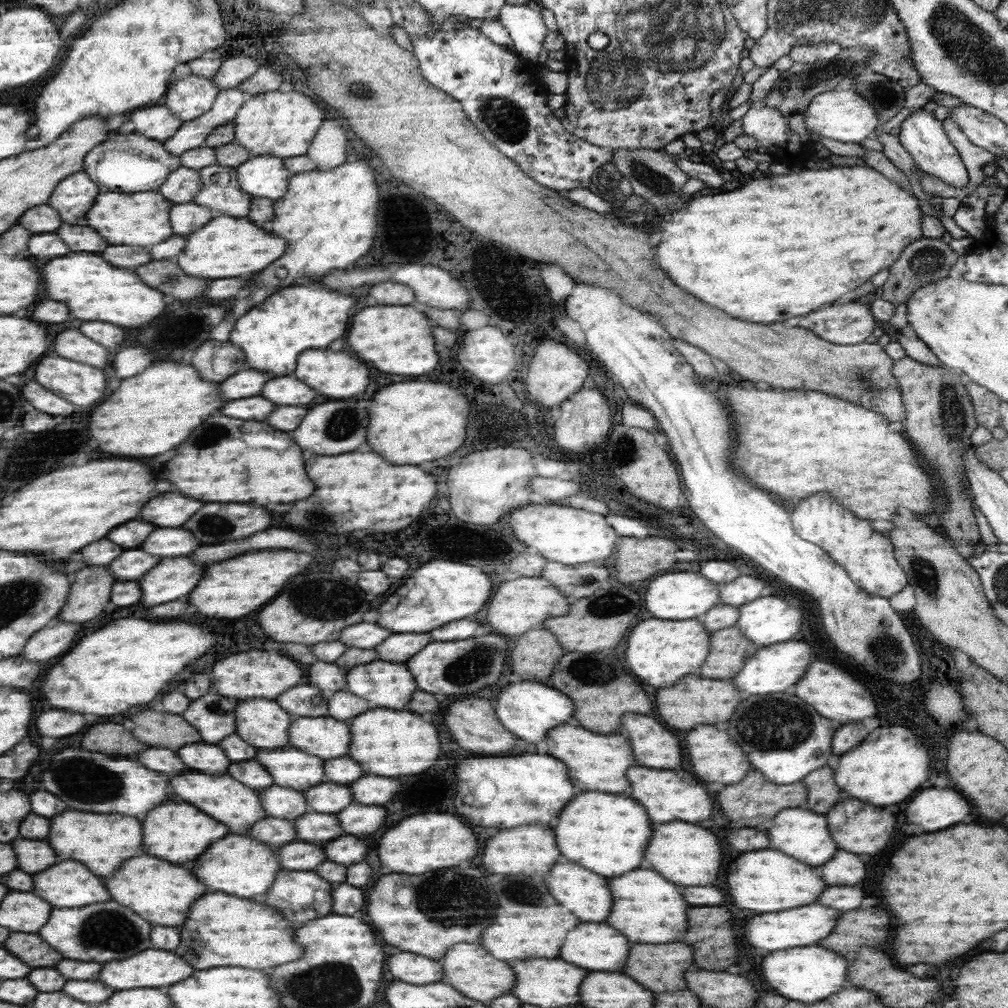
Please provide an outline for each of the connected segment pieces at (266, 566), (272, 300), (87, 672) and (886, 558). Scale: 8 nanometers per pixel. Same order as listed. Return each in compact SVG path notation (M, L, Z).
M264 550L236 556L232 560L212 564L212 572L208 572L204 584L200 584L196 592L192 592L190 604L196 606L198 614L210 618L242 618L252 610L272 602L284 588L284 582L288 582L288 578L292 576L298 576L310 564L310 554L288 550Z
M308 286L282 288L280 292L268 296L266 302L262 302L260 306L254 306L248 314L244 314L240 320L236 321L230 333L229 340L244 350L246 360L248 360L248 366L252 366L256 370L266 370L272 376L288 376L288 374L294 372L296 358L304 350L326 348L334 340L342 338L342 334L346 334L348 322L356 314L354 304L356 304L356 298L354 296L338 294L338 292L332 292L332 290L326 290L326 288L318 288L318 290L308 288Z
M120 618L112 624L96 630L90 636L84 636L76 648L60 664L48 670L48 676L42 680L42 696L46 704L52 708L84 712L84 714L98 714L98 716L112 716L118 712L128 710L130 706L140 706L152 702L168 684L170 680L180 674L190 662L198 660L214 646L216 638L212 628L190 624L190 622L154 622L144 618Z
M830 493L816 494L804 502L798 502L792 512L792 522L796 524L795 531L812 544L824 544L822 548L830 552L828 555L847 569L857 585L864 584L860 587L866 588L868 593L876 592L876 595L883 597L898 594L910 580L906 569L895 555L892 540L870 527L868 520L857 517L847 508L842 508L842 505Z

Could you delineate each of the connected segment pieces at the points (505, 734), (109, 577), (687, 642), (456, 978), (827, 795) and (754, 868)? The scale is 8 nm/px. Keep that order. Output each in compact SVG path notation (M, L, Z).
M476 695L454 698L448 704L448 710L444 714L446 726L452 734L452 738L460 744L460 748L468 750L468 752L476 752L476 754L498 754L504 755L506 752L510 754L516 748L516 742L520 739L508 728L497 715L493 701L484 700Z
M86 565L74 577L69 602L55 621L84 624L109 609L112 588L118 580L107 565Z
M698 619L642 620L628 636L628 668L632 668L632 672L636 672L636 676L640 676L640 680L650 686L674 686L686 674L700 674L700 668L712 648L711 634L712 632Z
M458 944L444 956L443 968L448 968L445 978L441 983L450 984L452 988L458 989L464 995L471 997L472 1000L480 1001L482 1004L489 1004L499 996L511 994L515 988L517 976L512 970L512 965L507 961L496 960L490 952L482 950L478 944Z
M829 766L812 771L802 781L808 789L808 809L826 814L837 802L849 797L848 793L836 786L835 770Z
M776 849L758 850L738 856L732 862L732 868L728 868L726 884L728 884L728 896L738 908L766 913L812 904L821 898L820 894L828 887L827 882L820 876L819 868L796 860L796 857Z

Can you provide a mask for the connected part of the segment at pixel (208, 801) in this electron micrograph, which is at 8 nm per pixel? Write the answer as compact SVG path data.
M184 772L184 776L172 778L172 788L176 788L176 796L184 802L196 804L198 808L204 808L210 816L216 816L216 820L224 820L228 828L232 828L234 834L248 835L253 824L264 819L268 812L264 810L261 794L248 788L247 784L234 780L233 776L198 774L198 772Z

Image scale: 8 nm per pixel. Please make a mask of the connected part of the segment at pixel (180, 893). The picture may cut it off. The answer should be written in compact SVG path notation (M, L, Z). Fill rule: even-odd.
M148 854L128 860L128 864L124 864L124 868L116 872L116 876L106 880L108 880L108 888L112 888L112 896L116 896L116 902L128 904L128 908L136 908L140 916L148 916L152 924L160 924L160 926L184 924L186 912L190 910L192 902L206 892L206 886L190 870L160 860L156 856L152 858Z

